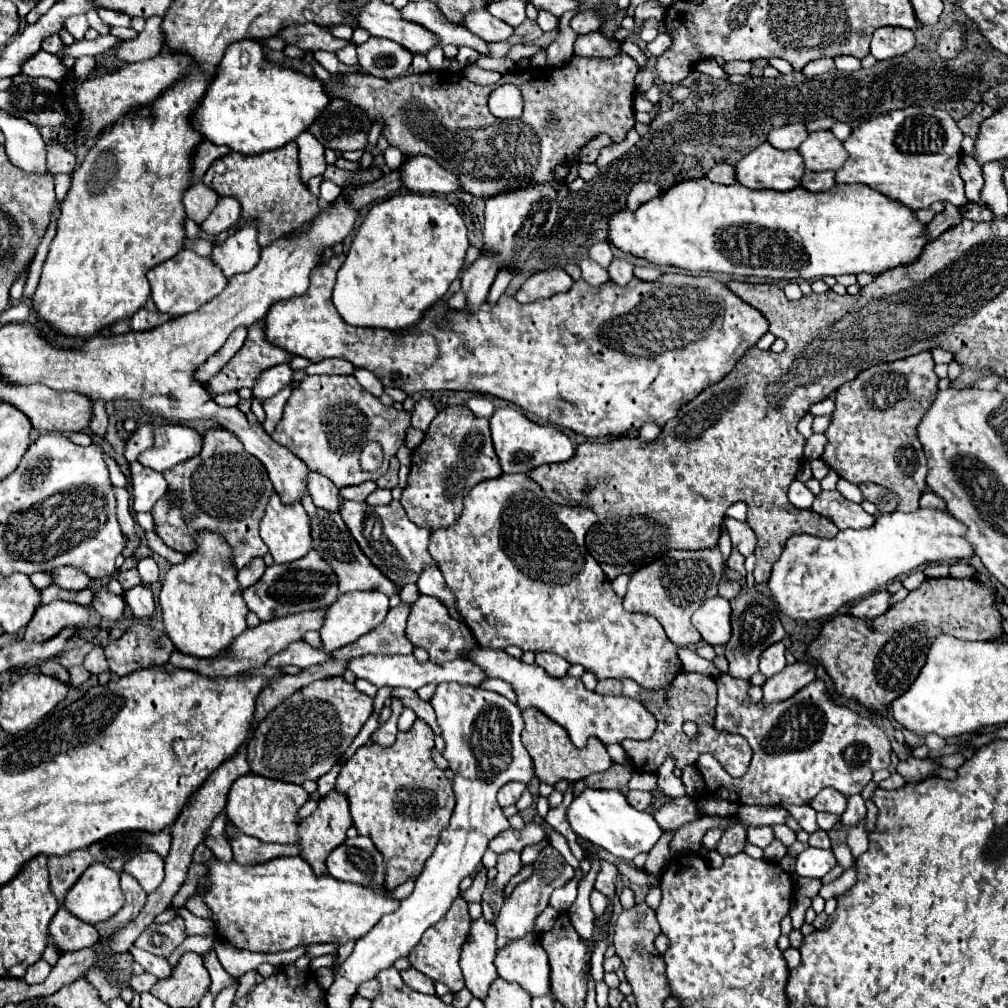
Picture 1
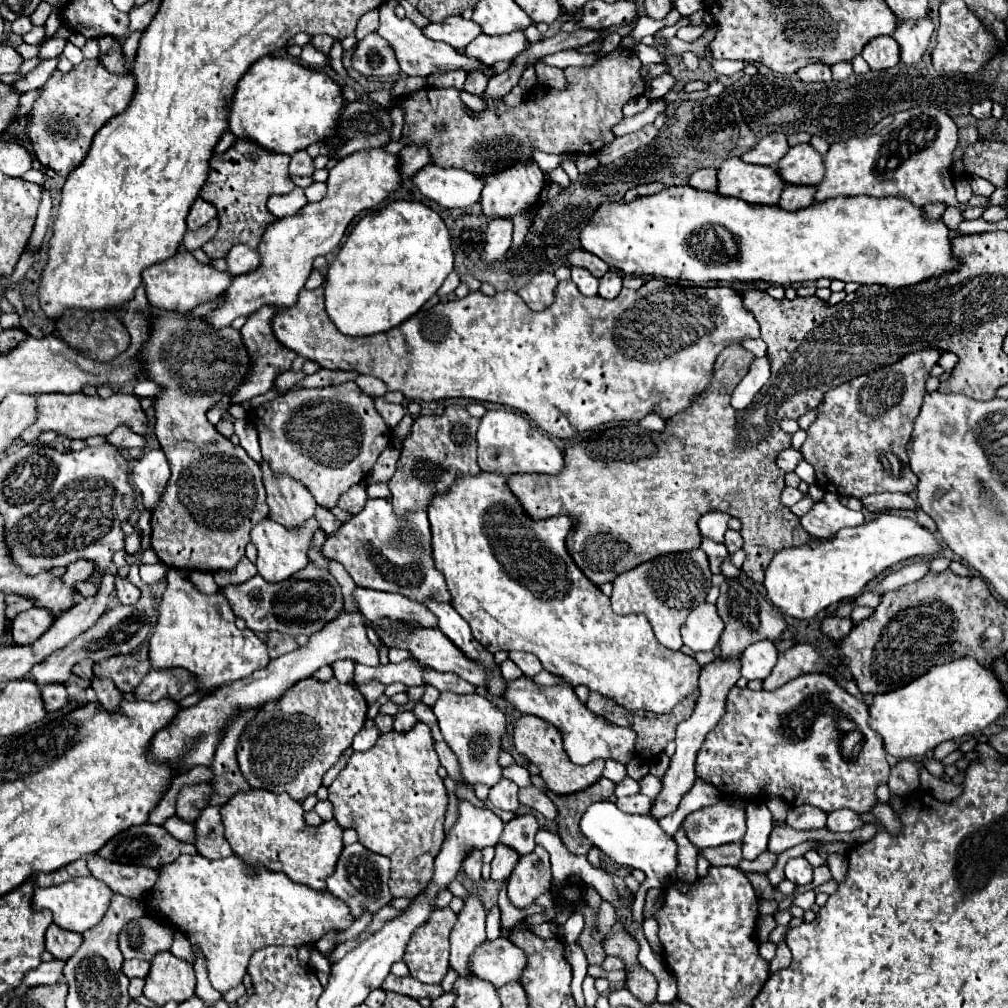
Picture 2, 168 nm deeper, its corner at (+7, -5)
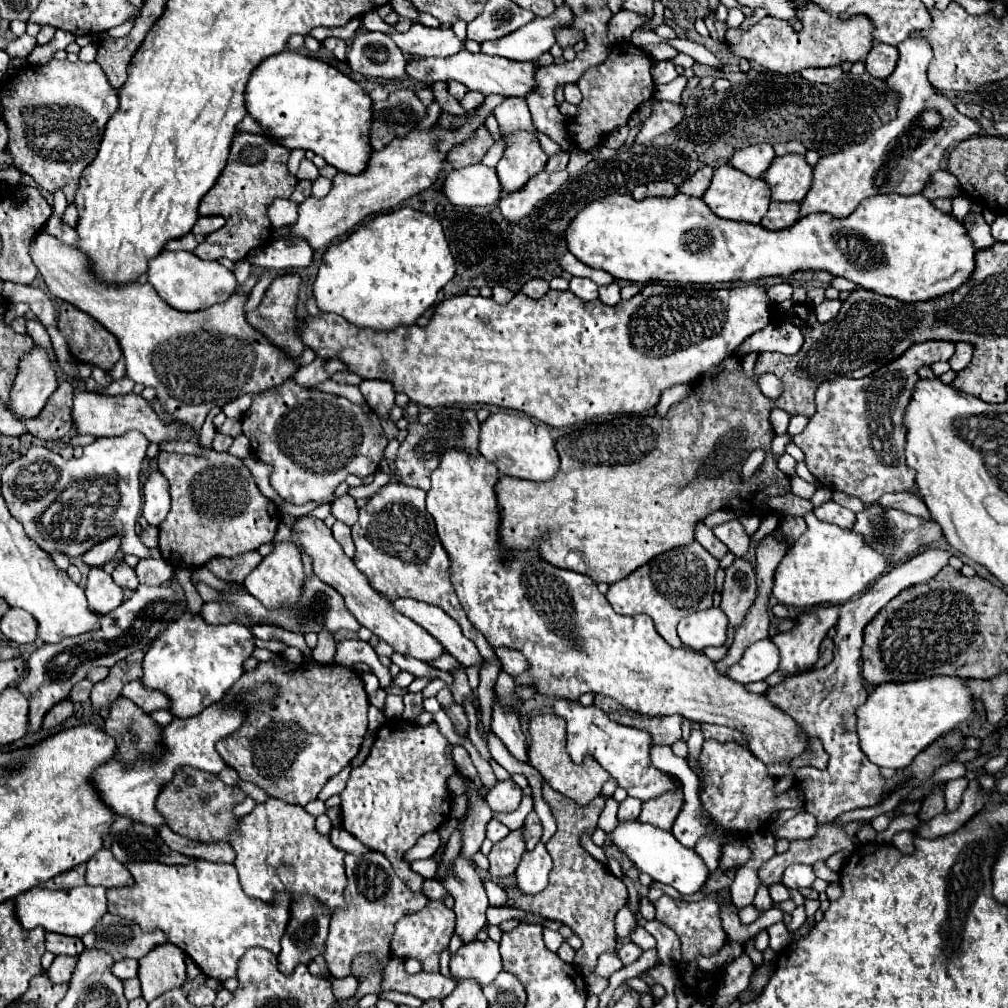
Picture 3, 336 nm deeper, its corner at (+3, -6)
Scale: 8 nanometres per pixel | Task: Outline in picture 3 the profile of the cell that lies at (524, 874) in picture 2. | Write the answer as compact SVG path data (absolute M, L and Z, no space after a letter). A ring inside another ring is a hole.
M538 843L532 851L524 851L522 861L516 869L518 889L522 893L538 893L546 889L550 869L552 869L552 859L544 843Z

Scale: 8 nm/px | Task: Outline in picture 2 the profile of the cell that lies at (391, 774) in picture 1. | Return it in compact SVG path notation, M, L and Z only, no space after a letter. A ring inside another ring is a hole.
M418 722L408 732L380 734L370 750L354 752L328 788L336 822L342 828L354 828L364 848L390 858L390 892L394 898L418 896L434 874L434 858L444 842L442 822L448 806L444 782L436 772L438 766L430 726Z

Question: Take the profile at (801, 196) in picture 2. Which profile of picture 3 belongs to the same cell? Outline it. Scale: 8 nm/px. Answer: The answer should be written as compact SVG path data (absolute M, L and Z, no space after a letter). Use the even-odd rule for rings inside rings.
M770 203L768 213L762 219L762 225L768 229L784 229L798 221L800 203Z

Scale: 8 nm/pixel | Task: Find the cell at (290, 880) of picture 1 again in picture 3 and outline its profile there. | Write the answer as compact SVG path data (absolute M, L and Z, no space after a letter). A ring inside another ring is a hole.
M194 859L186 865L128 863L126 867L132 873L136 885L108 889L108 911L138 923L144 931L162 929L172 941L172 945L178 945L184 953L188 953L188 957L196 961L196 965L206 977L218 979L220 983L236 977L242 955L252 947L264 947L274 955L280 953L280 939L286 933L294 899L290 893L276 893L270 903L248 897L238 883L238 873L232 863L210 863L204 859Z

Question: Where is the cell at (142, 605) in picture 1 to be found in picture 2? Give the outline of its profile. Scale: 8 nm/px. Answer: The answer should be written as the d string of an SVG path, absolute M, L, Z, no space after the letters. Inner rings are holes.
M116 574L116 594L120 604L136 604L140 598L140 590L128 580Z

